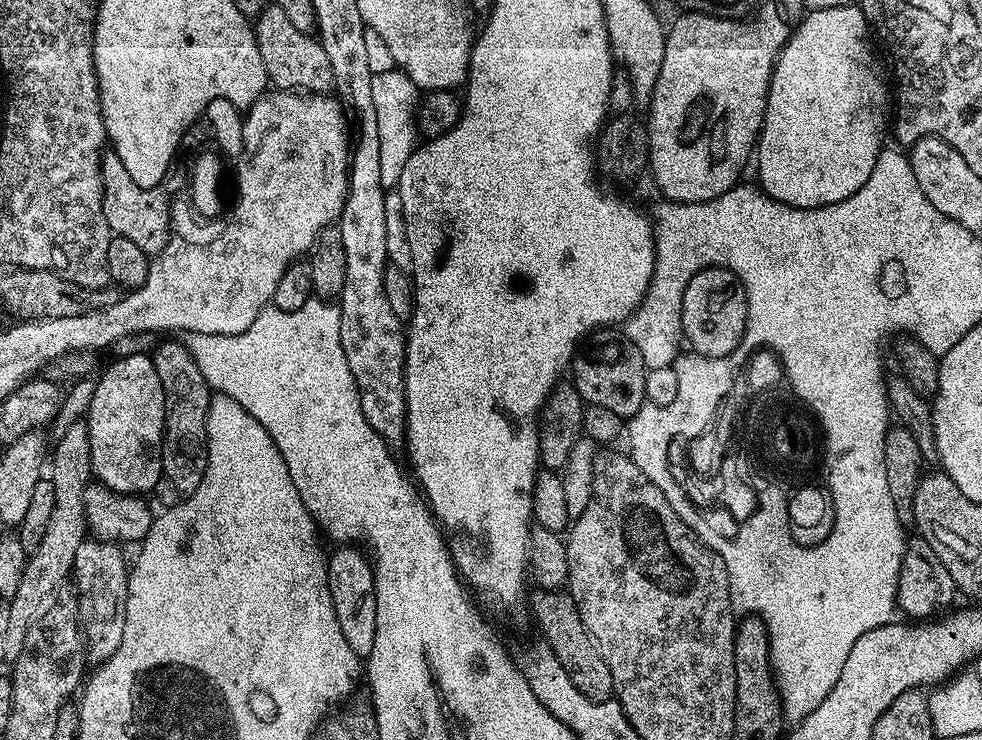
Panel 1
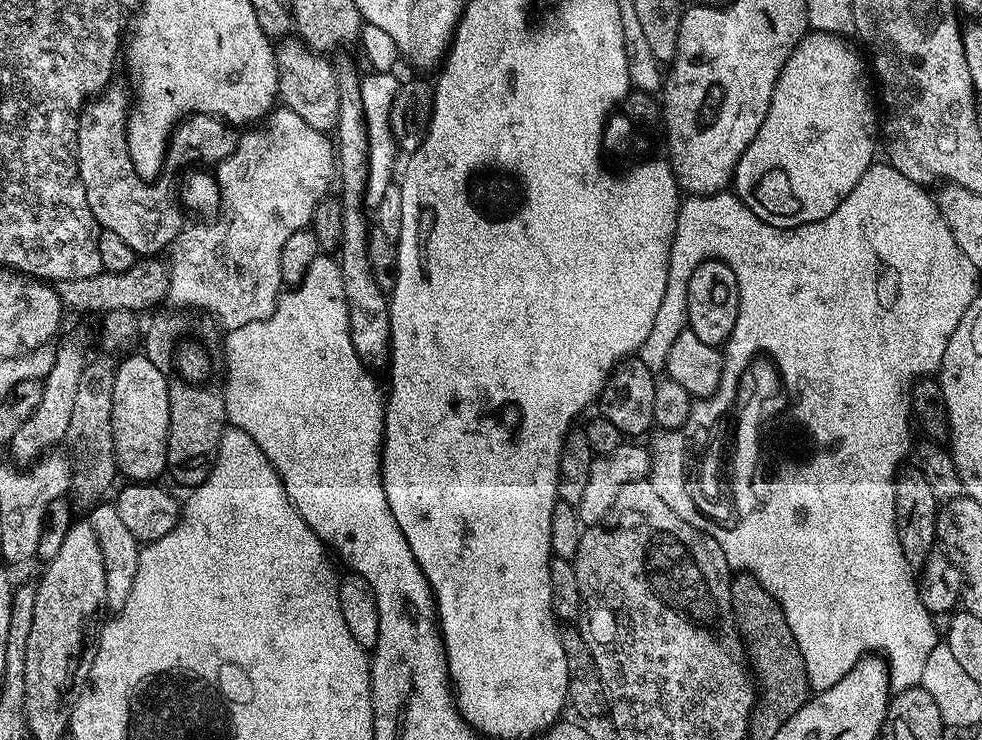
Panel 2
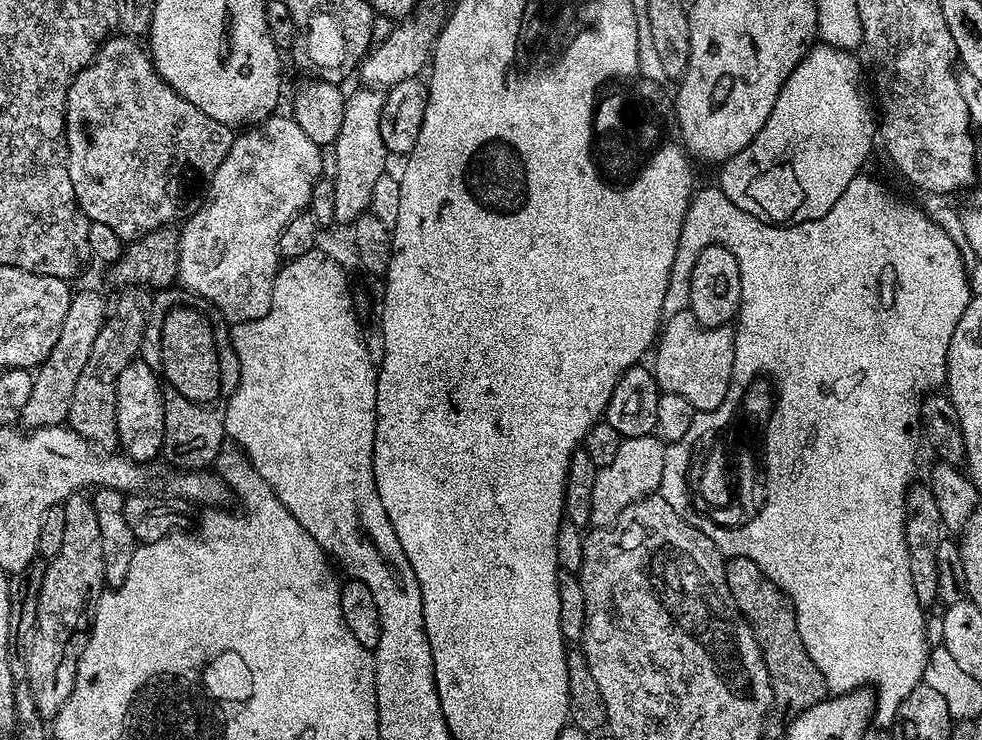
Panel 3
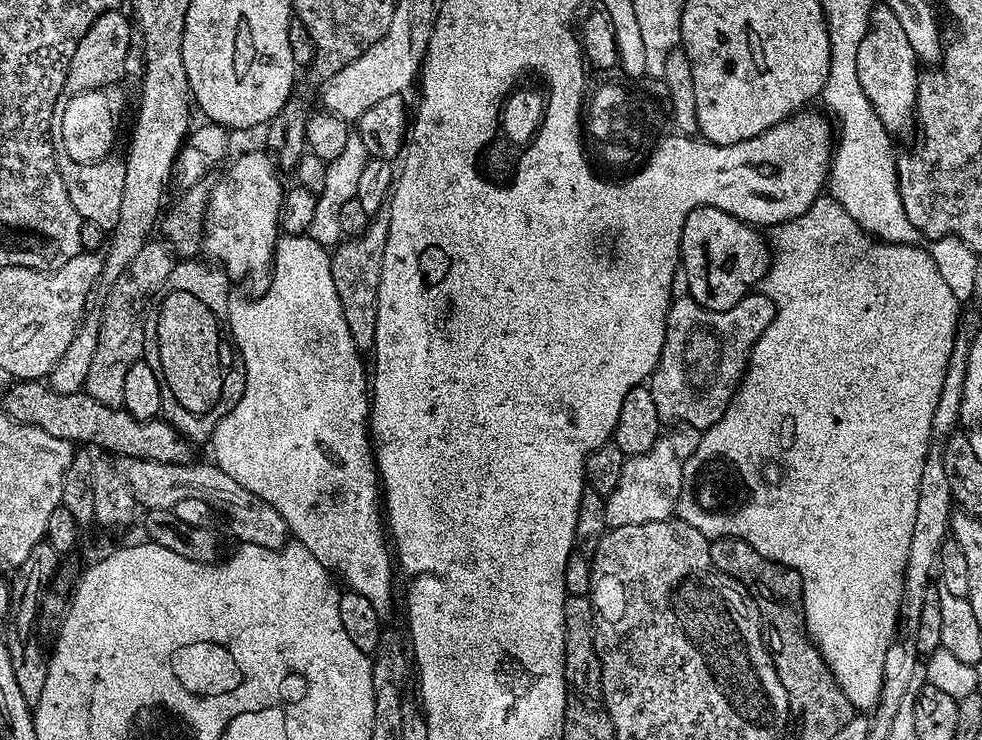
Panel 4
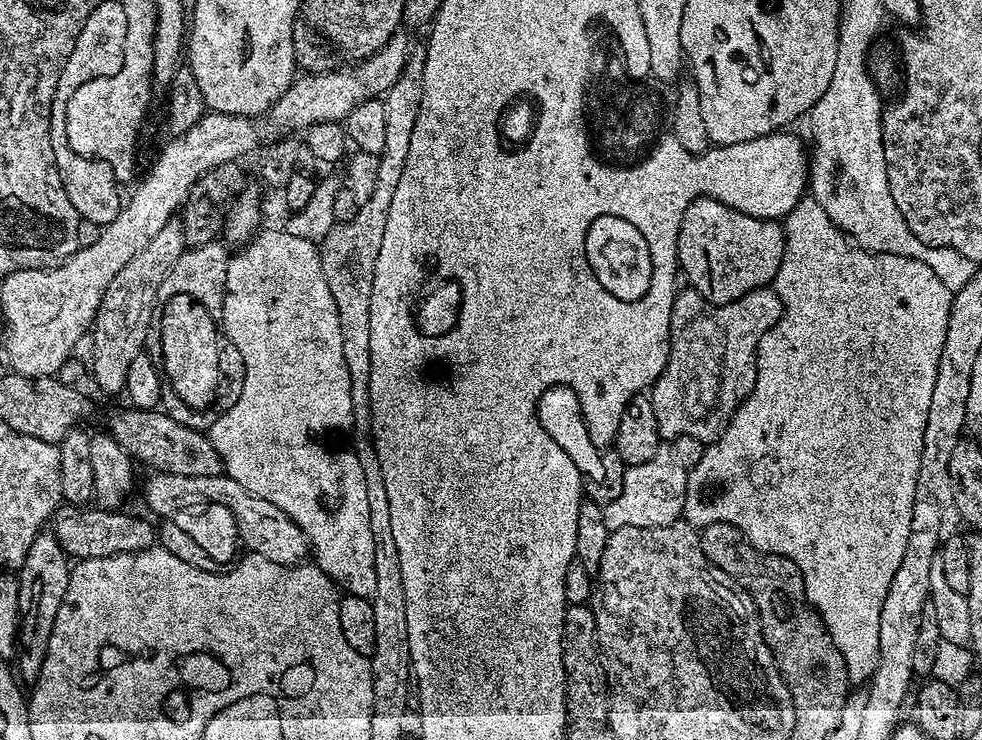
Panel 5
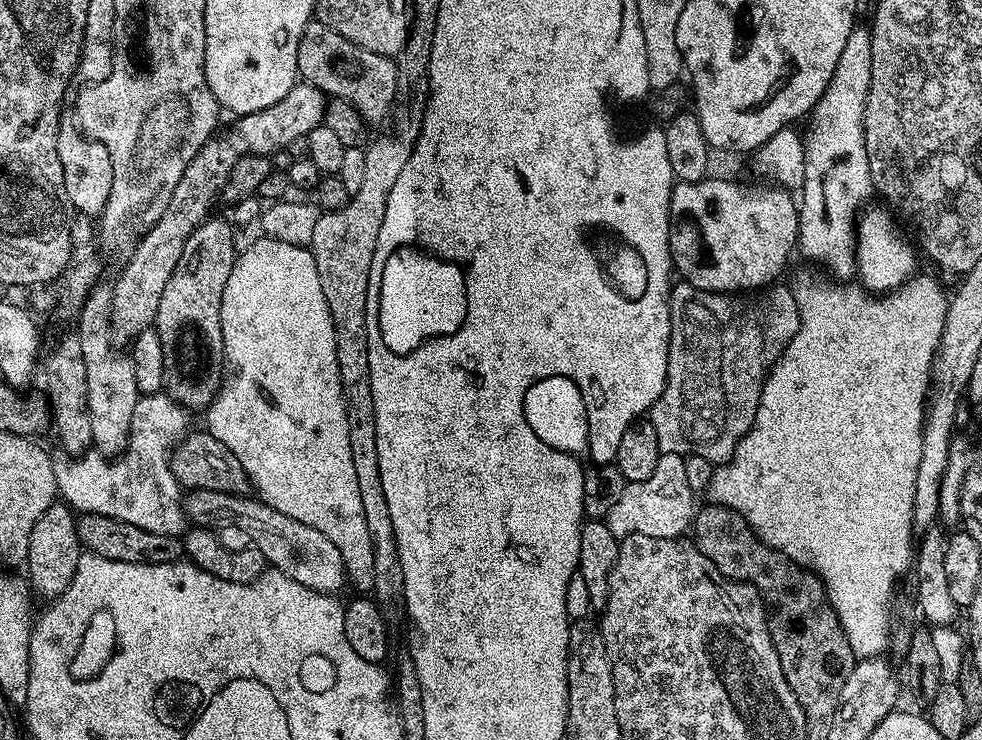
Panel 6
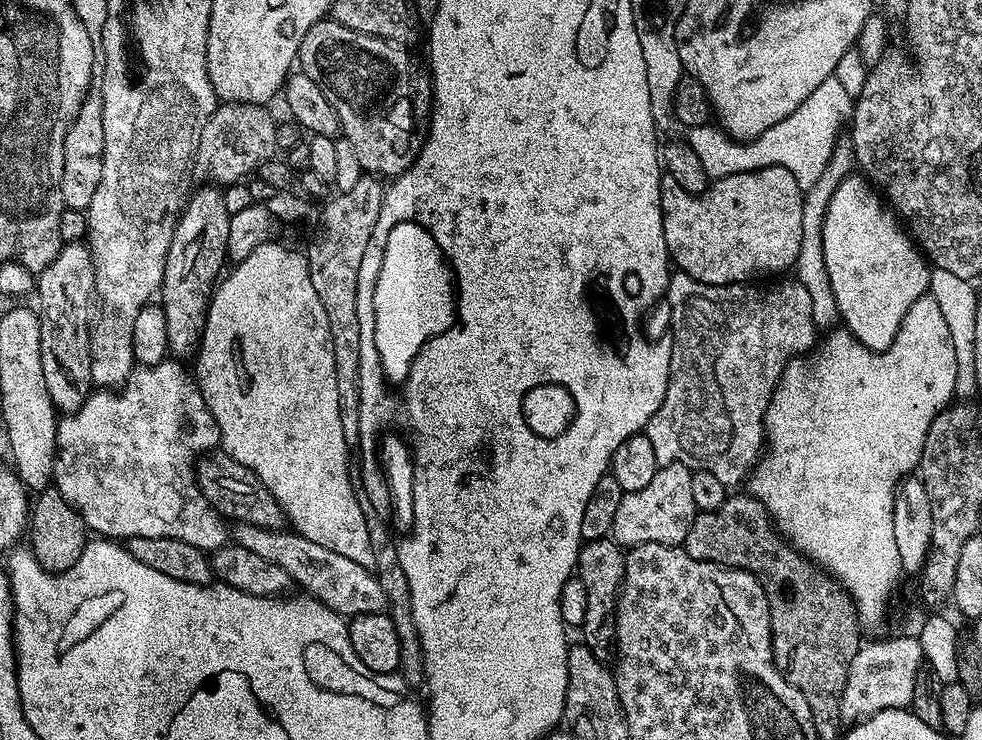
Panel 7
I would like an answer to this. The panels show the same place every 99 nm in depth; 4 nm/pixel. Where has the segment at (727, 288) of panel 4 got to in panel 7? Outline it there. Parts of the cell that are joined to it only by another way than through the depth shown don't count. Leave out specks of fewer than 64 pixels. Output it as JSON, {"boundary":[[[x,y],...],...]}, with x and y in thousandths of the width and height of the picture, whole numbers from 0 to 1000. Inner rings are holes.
{"boundary":[[[780,224],[776,228],[770,228],[767,232],[743,235],[733,243],[725,243],[719,258],[712,259],[709,265],[703,262],[686,241],[679,235],[672,241],[672,272],[674,273],[674,305],[676,307],[676,320],[683,355],[693,368],[698,368],[703,376],[711,381],[720,384],[757,384],[759,381],[769,380],[771,376],[786,376],[789,368],[798,368],[808,361],[814,346],[814,334],[817,328],[817,284],[820,258],[814,254],[812,242],[802,230],[796,224]]]}

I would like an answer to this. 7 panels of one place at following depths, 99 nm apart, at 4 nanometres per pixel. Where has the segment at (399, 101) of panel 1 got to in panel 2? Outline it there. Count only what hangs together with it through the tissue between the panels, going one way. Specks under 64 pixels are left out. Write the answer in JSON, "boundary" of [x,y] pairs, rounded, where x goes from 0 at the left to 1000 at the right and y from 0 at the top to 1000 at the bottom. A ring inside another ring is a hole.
{"boundary":[[[372,31],[368,36],[368,46],[365,51],[369,57],[369,65],[376,81],[385,97],[379,97],[368,107],[369,138],[372,149],[372,177],[375,180],[375,251],[372,261],[372,274],[376,282],[382,284],[393,261],[393,254],[401,249],[399,231],[403,227],[403,193],[404,185],[399,174],[399,145],[403,138],[409,114],[403,109],[403,103],[399,97],[393,97],[400,92],[403,69],[401,54],[393,46],[391,41],[377,31]]]}

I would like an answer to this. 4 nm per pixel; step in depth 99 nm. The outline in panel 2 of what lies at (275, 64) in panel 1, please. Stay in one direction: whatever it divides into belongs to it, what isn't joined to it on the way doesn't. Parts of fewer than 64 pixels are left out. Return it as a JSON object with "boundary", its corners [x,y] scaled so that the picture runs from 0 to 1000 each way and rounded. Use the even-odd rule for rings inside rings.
{"boundary":[[[301,46],[290,47],[284,58],[280,61],[281,93],[283,130],[288,145],[294,146],[296,151],[303,154],[303,159],[316,165],[316,170],[326,177],[341,174],[345,159],[345,127],[339,82],[334,82],[333,74],[321,70]]]}

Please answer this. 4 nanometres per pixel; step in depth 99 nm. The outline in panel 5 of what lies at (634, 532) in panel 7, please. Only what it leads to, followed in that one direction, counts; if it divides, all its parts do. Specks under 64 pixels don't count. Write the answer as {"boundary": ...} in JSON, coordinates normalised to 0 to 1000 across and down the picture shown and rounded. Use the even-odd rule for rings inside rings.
{"boundary":[[[680,603],[673,604],[672,609],[666,614],[666,619],[662,619],[662,624],[656,624],[654,630],[636,631],[633,668],[629,668],[625,678],[614,682],[619,718],[627,719],[637,711],[665,714],[689,707],[697,696],[700,650],[701,632]]]}

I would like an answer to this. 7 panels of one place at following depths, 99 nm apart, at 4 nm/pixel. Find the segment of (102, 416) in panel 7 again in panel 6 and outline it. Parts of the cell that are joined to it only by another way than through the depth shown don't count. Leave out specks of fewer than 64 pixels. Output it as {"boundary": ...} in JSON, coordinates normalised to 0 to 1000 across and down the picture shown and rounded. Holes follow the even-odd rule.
{"boundary":[[[166,528],[157,530],[154,532],[144,534],[143,539],[138,542],[136,549],[136,559],[134,561],[134,580],[130,588],[130,600],[126,604],[125,611],[117,619],[111,619],[104,615],[97,608],[91,608],[84,616],[72,618],[68,614],[58,615],[54,620],[53,628],[55,630],[55,646],[57,647],[57,662],[60,674],[64,680],[68,681],[70,686],[76,689],[81,695],[89,695],[95,692],[96,695],[104,695],[105,697],[111,697],[112,700],[120,700],[124,705],[132,705],[132,711],[145,711],[145,716],[157,716],[157,722],[169,722],[170,724],[182,726],[184,720],[188,718],[189,707],[187,708],[187,686],[183,682],[183,669],[185,669],[185,661],[183,653],[177,646],[175,639],[175,628],[173,626],[173,608],[178,605],[193,582],[193,574],[191,574],[191,557],[190,550],[181,541],[175,539],[172,534]]]}

